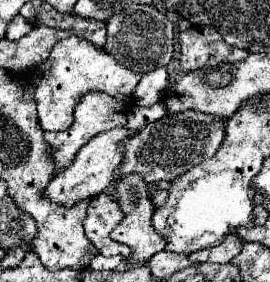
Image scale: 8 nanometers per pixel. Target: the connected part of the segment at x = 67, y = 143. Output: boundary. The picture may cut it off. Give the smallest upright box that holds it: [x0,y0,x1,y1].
[46,92,126,172]

